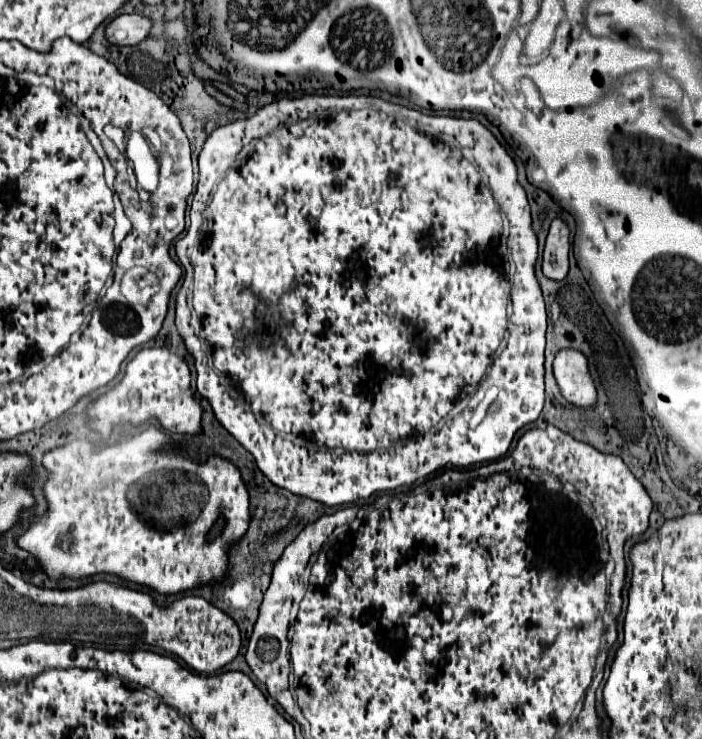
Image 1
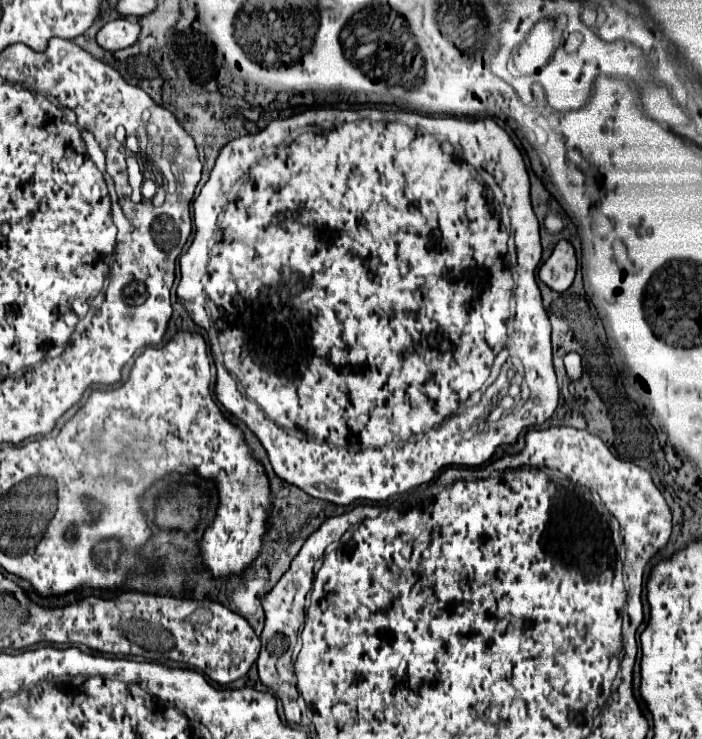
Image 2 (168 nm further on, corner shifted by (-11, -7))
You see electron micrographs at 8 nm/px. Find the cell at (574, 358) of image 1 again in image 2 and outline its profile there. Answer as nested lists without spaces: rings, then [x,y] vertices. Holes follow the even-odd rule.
[[[568,352],[566,358],[564,358],[564,364],[566,364],[566,372],[572,380],[578,380],[580,374],[582,374],[582,362],[580,362],[580,356],[576,352]]]

